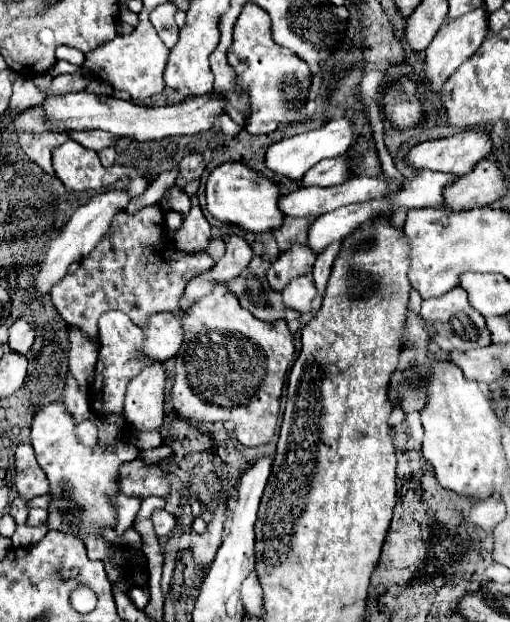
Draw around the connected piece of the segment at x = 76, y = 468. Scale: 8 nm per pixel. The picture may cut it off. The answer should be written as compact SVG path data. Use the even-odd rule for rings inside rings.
M60 399L42 407L34 415L30 425L30 431L32 431L30 437L32 437L32 447L36 451L36 461L44 469L50 483L50 491L48 491L50 507L48 507L46 525L48 529L78 537L84 543L90 559L94 561L104 561L114 553L114 559L110 561L122 567L126 575L136 575L136 577L128 577L134 585L148 589L148 575L144 575L146 563L134 557L136 549L130 547L130 553L128 553L124 545L116 545L116 543L112 545L108 539L102 537L102 531L106 527L114 529L116 525L116 509L112 505L112 499L114 495L120 493L118 489L120 467L128 461L134 461L140 455L140 449L132 443L130 445L124 443L122 439L112 447L102 443L96 443L94 447L86 447L78 441L74 429L76 429L76 423Z

